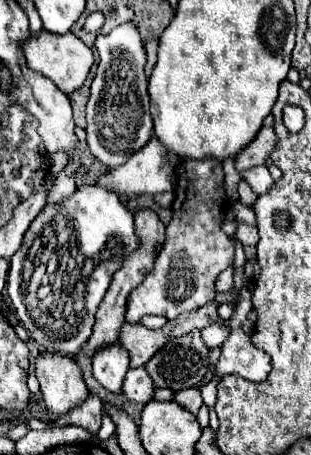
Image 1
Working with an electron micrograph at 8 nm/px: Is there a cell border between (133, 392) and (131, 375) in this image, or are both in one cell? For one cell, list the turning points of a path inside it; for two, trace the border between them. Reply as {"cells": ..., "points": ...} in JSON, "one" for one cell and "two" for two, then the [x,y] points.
{"cells":"one","points":[[131,384]]}

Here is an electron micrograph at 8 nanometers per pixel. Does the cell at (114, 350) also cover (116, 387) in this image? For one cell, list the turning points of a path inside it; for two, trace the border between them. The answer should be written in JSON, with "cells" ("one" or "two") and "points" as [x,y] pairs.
{"cells":"one","points":[[116,369]]}

